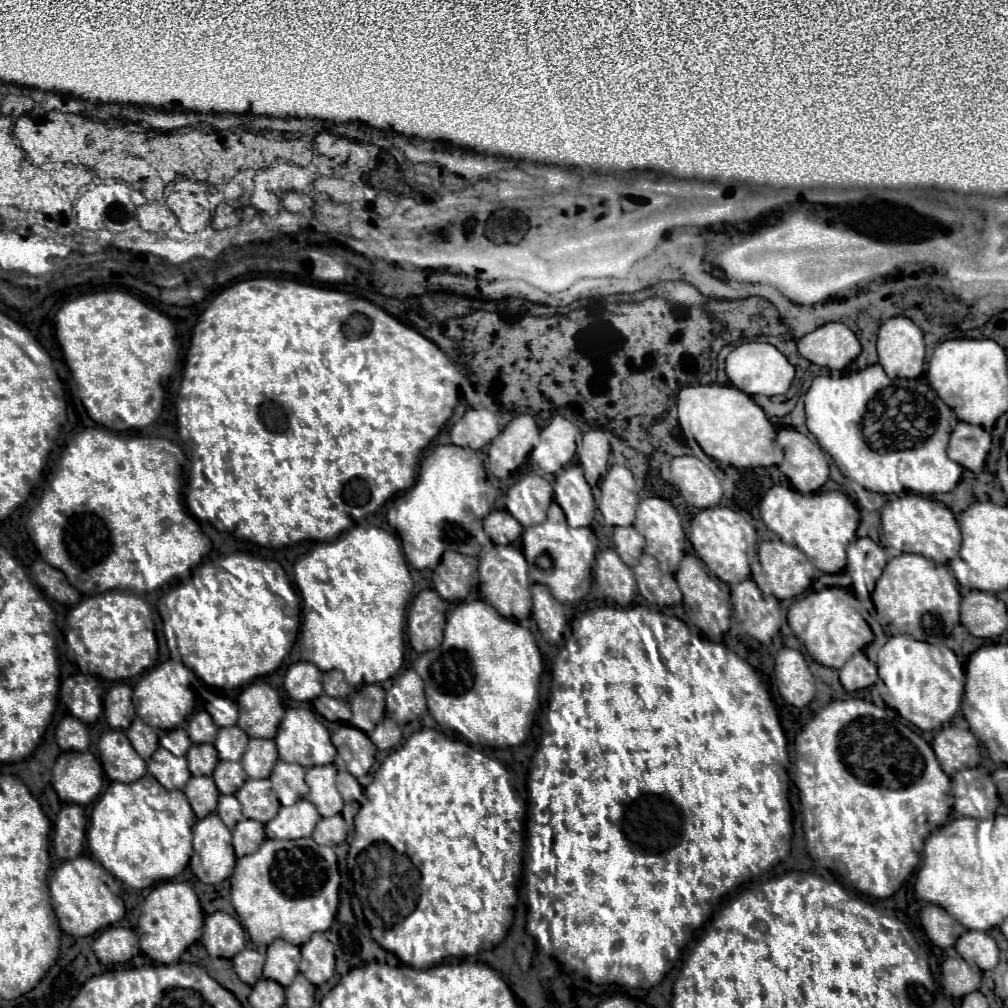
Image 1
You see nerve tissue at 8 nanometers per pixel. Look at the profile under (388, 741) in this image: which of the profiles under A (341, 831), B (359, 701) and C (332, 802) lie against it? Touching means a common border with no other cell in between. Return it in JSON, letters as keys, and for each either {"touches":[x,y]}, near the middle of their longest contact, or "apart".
{"A":"apart","B":{"touches":[376,725]},"C":"apart"}

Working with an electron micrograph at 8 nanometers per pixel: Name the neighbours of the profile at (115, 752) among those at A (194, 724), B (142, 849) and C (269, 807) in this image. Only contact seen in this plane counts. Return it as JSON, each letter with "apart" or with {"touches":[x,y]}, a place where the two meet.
{"A":"apart","B":{"touches":[127,782]},"C":"apart"}

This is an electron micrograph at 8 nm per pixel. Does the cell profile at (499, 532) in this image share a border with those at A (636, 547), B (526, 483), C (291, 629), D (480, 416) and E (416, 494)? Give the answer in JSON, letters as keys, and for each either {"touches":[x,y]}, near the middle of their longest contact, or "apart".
{"A":"apart","B":{"touches":[513,516]},"C":"apart","D":"apart","E":{"touches":[483,528]}}

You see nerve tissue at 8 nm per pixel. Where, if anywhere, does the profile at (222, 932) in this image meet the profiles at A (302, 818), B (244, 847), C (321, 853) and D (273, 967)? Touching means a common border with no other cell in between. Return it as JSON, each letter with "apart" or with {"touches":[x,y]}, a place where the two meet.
{"A":"apart","B":"apart","C":{"touches":[241,925]},"D":"apart"}

